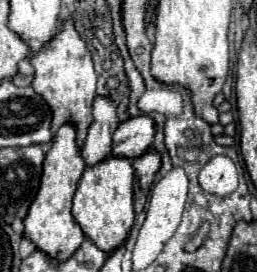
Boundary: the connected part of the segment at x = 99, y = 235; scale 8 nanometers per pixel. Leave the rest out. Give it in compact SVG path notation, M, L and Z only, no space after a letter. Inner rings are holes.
M109 156L105 162L97 164L93 168L85 168L85 172L79 180L75 198L73 198L71 212L73 212L73 220L77 220L77 224L81 224L85 238L93 240L93 244L97 248L101 248L103 252L111 254L115 248L123 246L123 242L133 226L133 220L135 220L131 160Z

